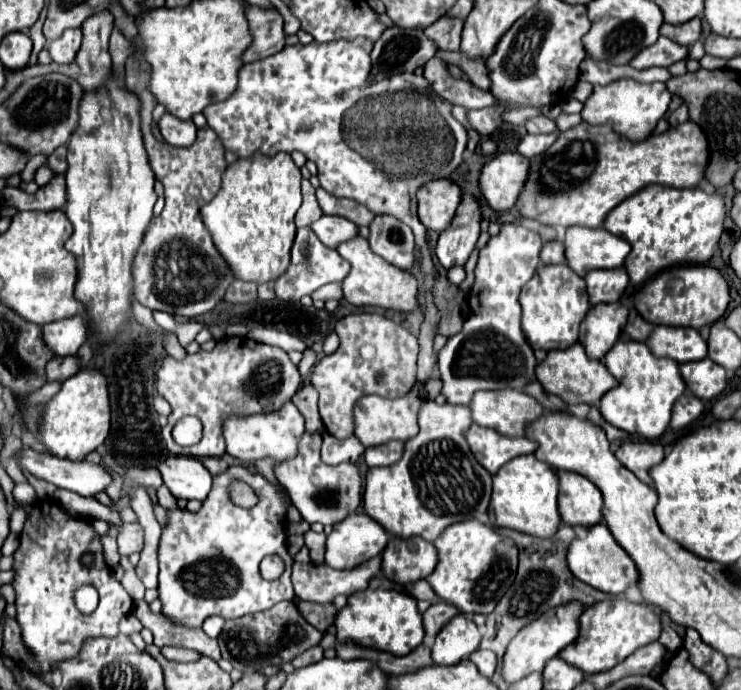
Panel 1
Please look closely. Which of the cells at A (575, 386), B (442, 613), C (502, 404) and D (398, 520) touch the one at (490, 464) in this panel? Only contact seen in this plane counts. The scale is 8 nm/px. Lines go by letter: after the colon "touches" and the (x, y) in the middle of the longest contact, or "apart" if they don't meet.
A: apart
B: apart
C: touches (497, 431)
D: touches (472, 452)

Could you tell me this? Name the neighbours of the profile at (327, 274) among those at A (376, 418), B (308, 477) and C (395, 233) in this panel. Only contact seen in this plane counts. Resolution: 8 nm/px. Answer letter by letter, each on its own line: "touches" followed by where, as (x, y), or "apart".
A: apart
B: apart
C: apart

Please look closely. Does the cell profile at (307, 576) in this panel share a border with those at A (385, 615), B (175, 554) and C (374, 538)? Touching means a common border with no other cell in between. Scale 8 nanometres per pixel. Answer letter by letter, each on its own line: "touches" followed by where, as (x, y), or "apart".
A: touches (366, 586)
B: touches (291, 580)
C: touches (351, 567)

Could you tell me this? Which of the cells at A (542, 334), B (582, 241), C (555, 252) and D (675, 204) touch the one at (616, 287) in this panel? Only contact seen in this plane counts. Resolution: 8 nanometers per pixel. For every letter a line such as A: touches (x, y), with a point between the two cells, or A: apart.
A: touches (587, 293)
B: touches (603, 268)
C: apart
D: touches (627, 273)

